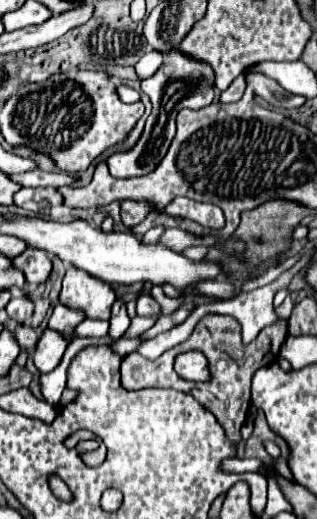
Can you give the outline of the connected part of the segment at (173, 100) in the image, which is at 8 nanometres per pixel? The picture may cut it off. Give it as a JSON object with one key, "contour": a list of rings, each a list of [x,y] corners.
{"contour":[[[178,49],[168,51],[162,67],[150,79],[142,81],[142,91],[152,101],[152,113],[146,121],[144,133],[142,133],[140,141],[134,145],[134,149],[130,149],[126,153],[114,153],[112,157],[108,157],[106,163],[108,163],[110,173],[114,177],[136,177],[136,175],[146,175],[146,173],[154,171],[158,167],[158,163],[164,159],[164,155],[170,147],[170,141],[174,137],[176,113],[184,107],[200,109],[206,103],[212,103],[212,89],[214,89],[214,69],[208,63],[198,61]]]}

